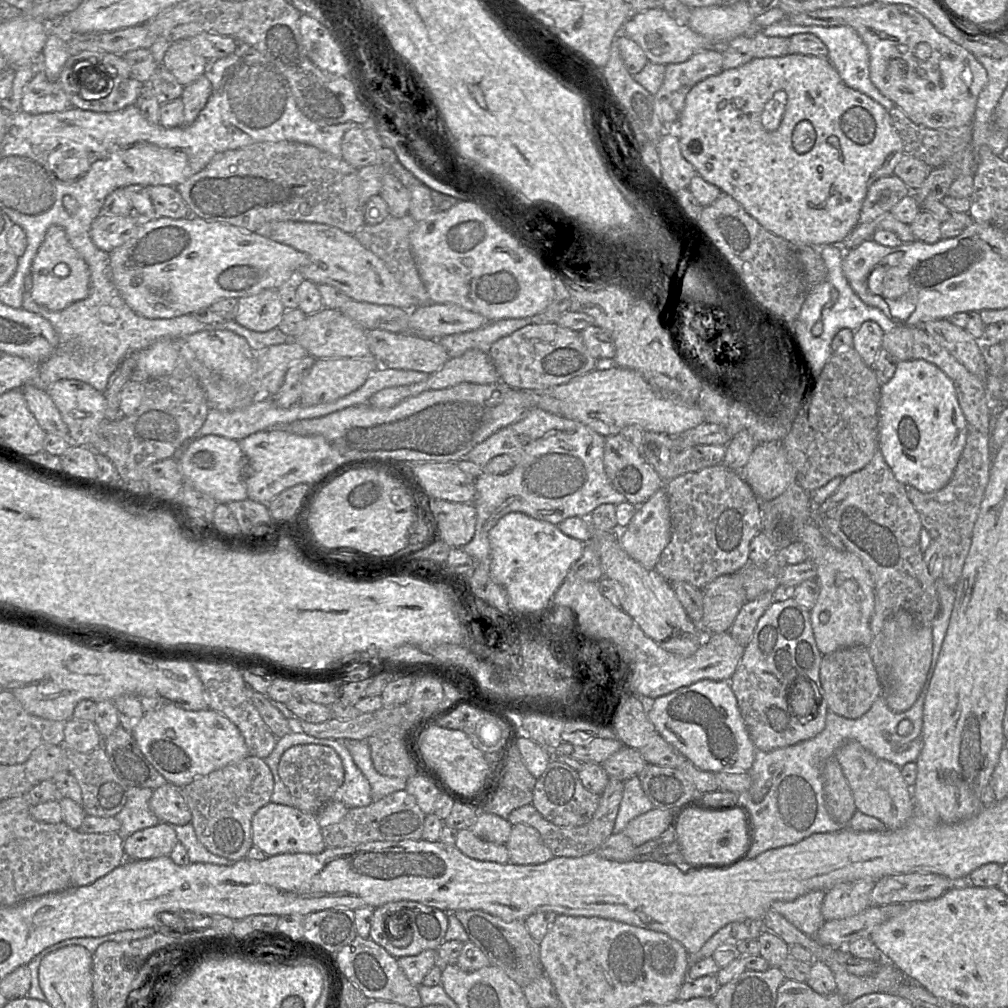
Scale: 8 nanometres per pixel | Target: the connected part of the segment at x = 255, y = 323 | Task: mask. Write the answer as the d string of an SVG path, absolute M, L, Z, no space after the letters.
M265 289L256 295L238 299L234 320L241 326L266 332L280 324L285 313L277 289Z

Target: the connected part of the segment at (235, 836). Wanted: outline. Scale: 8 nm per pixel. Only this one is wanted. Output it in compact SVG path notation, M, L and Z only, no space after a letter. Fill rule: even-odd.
M249 755L240 762L195 778L181 788L188 805L191 823L199 842L211 853L239 861L253 846L251 824L254 814L271 802L273 774L264 759Z

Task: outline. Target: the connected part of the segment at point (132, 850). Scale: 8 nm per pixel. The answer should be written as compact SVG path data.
M159 823L156 826L139 830L124 839L125 860L143 860L169 856L178 842L172 825Z

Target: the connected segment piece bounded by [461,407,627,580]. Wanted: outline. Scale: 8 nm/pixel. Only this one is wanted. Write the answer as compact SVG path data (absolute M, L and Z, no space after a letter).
M535 407L527 411L521 420L495 432L465 455L461 460L471 461L479 467L484 467L494 457L504 454L509 455L515 463L515 467L506 474L483 473L475 479L475 532L472 540L461 547L475 561L472 576L479 580L490 575L489 531L501 517L510 512L520 512L534 519L558 525L570 517L588 518L593 510L602 504L618 505L626 502L624 495L613 487L605 472L604 445L605 437L588 426Z

